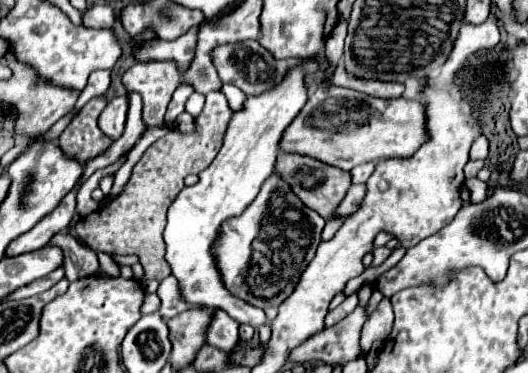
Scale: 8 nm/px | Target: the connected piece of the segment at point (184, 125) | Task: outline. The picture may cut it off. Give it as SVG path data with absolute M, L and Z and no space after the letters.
M184 112L177 118L176 128L182 133L193 133L196 129L195 118Z

